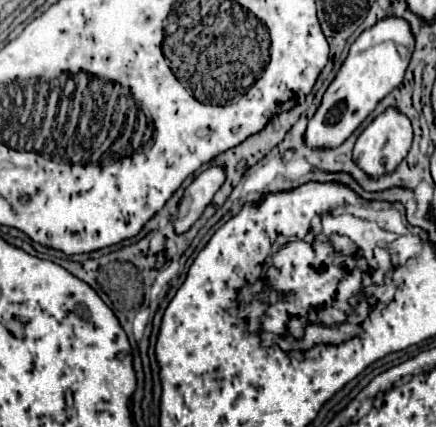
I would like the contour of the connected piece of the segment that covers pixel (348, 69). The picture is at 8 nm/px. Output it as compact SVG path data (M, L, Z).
M388 17L378 21L374 27L366 29L352 43L344 65L326 89L318 111L310 119L304 133L306 145L314 149L340 147L358 129L358 125L376 109L376 105L402 83L412 51L414 37L410 35L410 27L404 19Z

